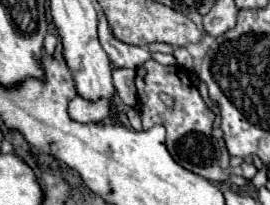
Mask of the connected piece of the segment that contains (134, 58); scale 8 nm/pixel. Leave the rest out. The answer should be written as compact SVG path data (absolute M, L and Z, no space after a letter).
M105 16L99 22L99 40L101 40L101 46L107 52L107 56L109 56L109 60L111 60L113 66L137 70L147 60L151 60L151 54L149 54L147 48L129 46L129 44L123 44L123 42L115 40L113 34L111 34L111 30L109 30L109 26L107 26Z

